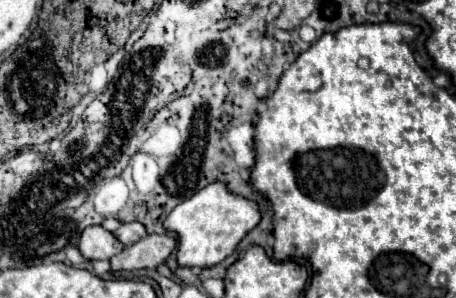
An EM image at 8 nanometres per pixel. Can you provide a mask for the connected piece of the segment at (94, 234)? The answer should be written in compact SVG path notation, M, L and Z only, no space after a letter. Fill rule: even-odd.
M88 226L80 234L78 250L88 260L110 260L116 252L122 252L124 246L102 226Z

